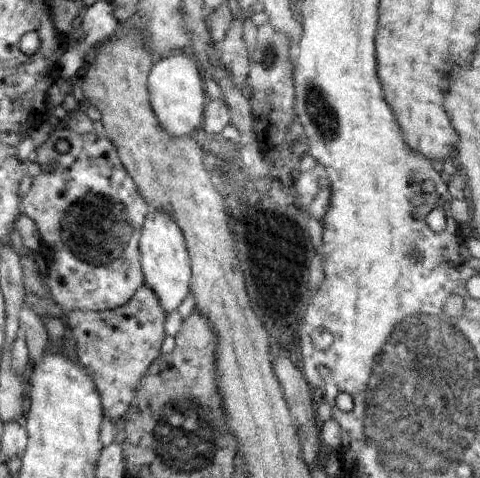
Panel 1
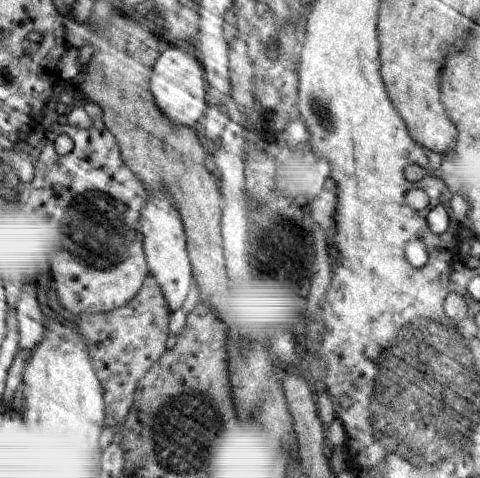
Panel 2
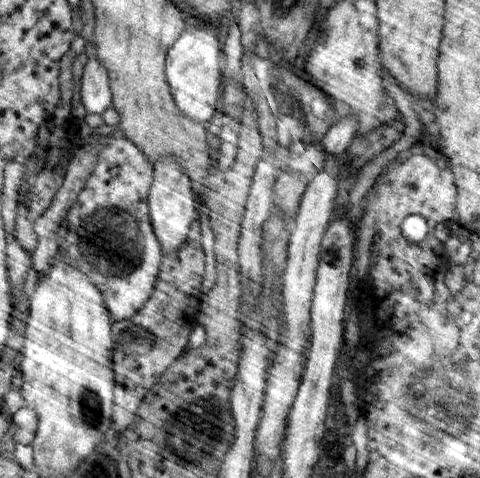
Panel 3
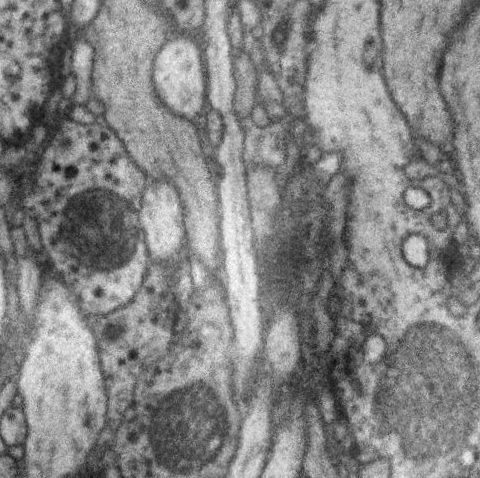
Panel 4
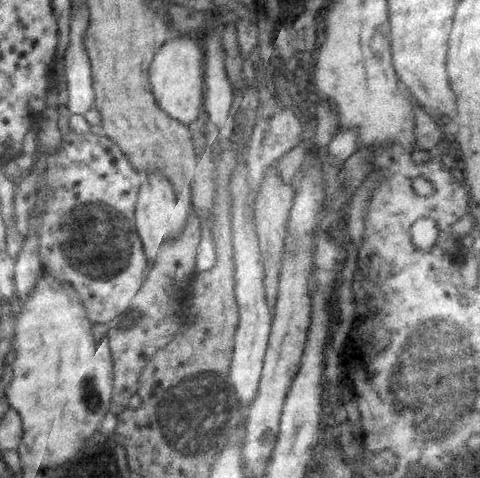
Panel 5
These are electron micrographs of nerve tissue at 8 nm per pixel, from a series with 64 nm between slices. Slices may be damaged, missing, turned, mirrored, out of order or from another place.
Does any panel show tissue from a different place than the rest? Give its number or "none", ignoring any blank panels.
none

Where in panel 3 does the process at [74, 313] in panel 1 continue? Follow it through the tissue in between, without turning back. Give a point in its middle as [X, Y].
[144, 347]

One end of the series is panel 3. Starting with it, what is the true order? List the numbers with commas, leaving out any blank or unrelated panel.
3, 5, 4, 2, 1

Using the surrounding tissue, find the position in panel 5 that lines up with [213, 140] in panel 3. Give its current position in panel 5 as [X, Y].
[200, 140]

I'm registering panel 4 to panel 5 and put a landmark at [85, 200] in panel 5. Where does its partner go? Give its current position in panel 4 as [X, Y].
[91, 189]

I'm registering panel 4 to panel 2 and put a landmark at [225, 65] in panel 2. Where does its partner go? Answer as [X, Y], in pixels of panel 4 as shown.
[225, 65]

